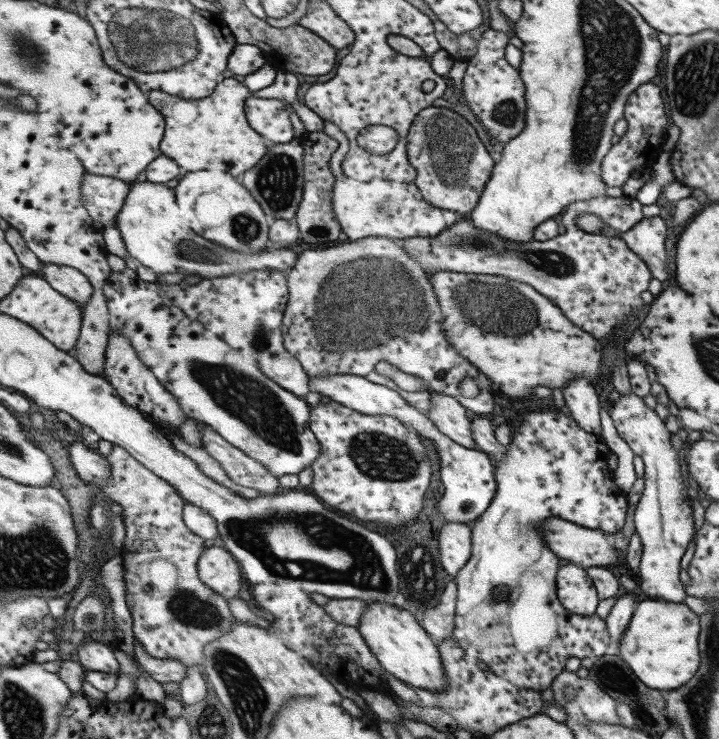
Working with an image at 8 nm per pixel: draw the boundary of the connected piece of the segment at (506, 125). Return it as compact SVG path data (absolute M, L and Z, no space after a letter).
M487 30L478 45L477 55L466 60L467 66L461 80L461 95L470 110L486 127L494 140L508 143L526 127L527 87L520 71L505 60L505 48L511 36L499 30Z

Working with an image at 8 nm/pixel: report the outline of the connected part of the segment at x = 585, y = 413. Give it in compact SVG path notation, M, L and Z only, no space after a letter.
M578 376L562 388L565 404L570 415L585 432L600 436L600 406L598 390L586 376Z

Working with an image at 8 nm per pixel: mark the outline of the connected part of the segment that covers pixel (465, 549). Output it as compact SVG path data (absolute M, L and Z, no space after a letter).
M465 523L443 525L439 534L439 548L443 568L456 578L472 557L473 528Z

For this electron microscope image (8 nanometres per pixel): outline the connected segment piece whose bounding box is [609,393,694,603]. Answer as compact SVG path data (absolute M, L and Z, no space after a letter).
M619 395L609 410L609 416L619 438L622 438L644 464L643 490L634 511L634 532L641 540L641 557L638 569L638 595L661 601L683 603L684 586L679 581L679 560L690 546L694 536L691 505L685 500L686 490L681 484L677 450L671 447L664 421L647 407L639 395Z

